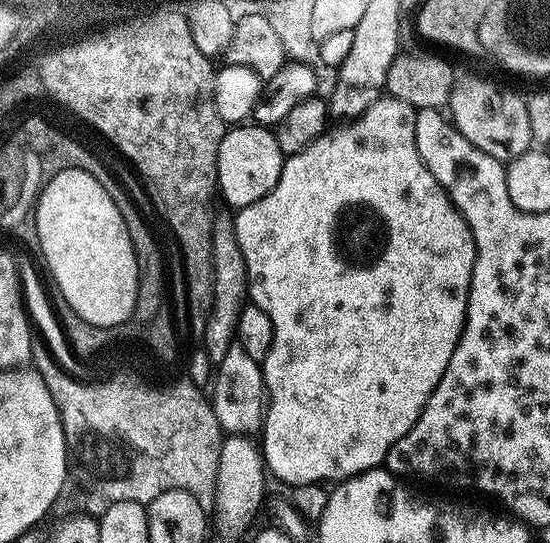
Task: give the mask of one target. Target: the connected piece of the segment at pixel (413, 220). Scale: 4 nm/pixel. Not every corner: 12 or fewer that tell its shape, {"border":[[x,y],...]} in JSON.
{"border":[[389,95],[233,214],[265,468],[385,462],[474,236]]}

